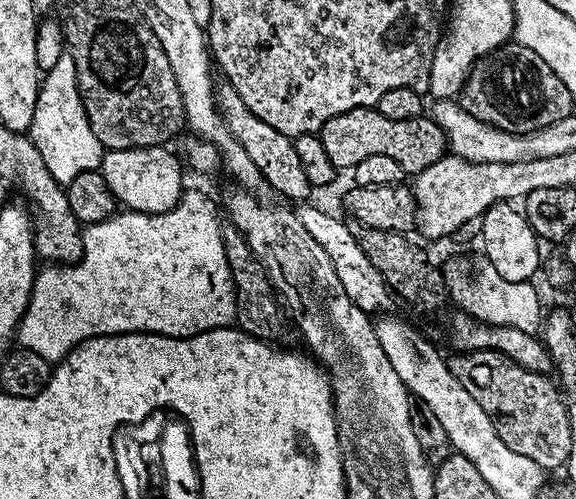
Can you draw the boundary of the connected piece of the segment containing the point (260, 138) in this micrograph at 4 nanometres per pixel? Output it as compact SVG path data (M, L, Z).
M228 83L223 84L223 89L221 86L217 90L216 100L231 135L238 140L240 147L244 147L244 151L248 151L248 159L252 159L257 176L263 177L282 196L279 198L290 203L309 202L312 186L304 171L304 163L300 163L300 155L296 155L292 138L276 131L276 127L268 127L264 119L256 119L256 115L252 115L252 111L244 107L244 99L240 99L240 95L236 95L236 91Z

